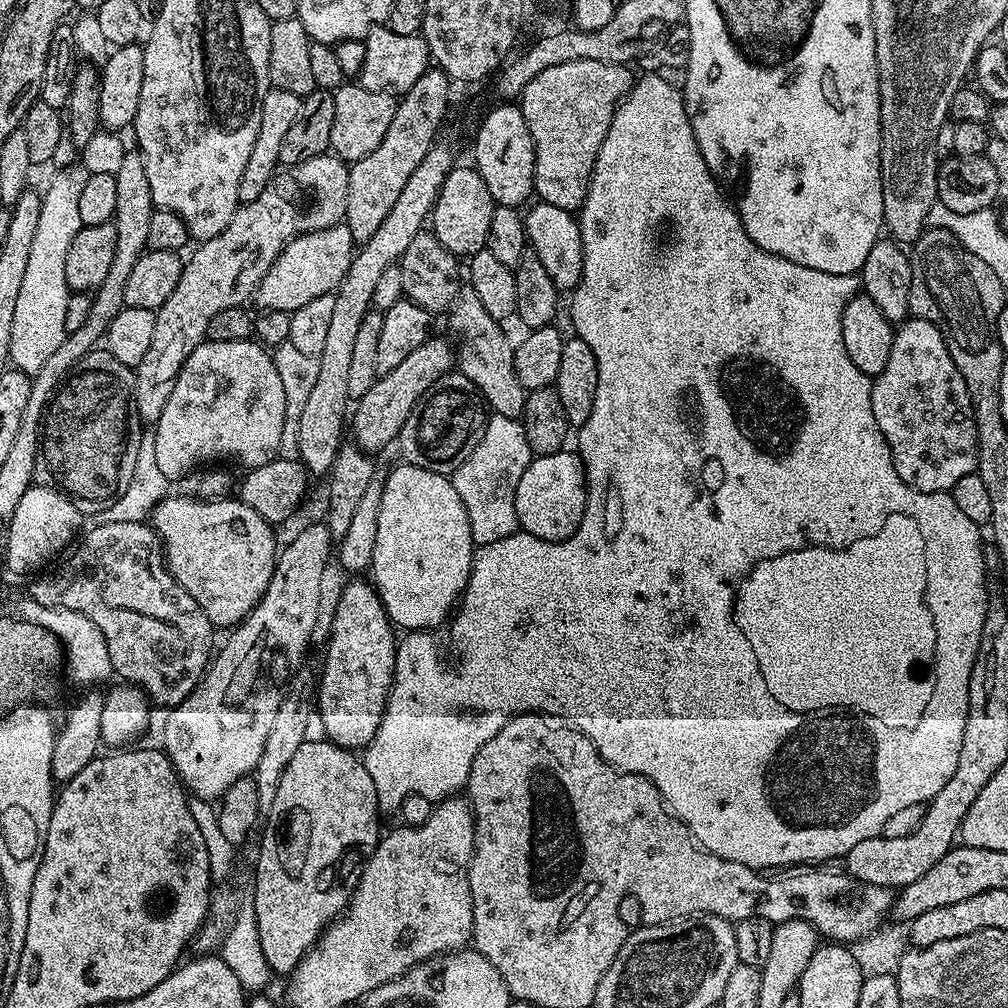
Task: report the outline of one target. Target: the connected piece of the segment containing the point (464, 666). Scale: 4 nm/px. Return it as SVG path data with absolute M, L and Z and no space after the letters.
M644 74L644 75L641 75L641 76L642 76L642 78L641 78L641 80L640 80L640 77L639 77L639 79L637 79L637 80L636 80L636 81L635 81L635 83L633 83L633 85L632 85L632 88L631 88L631 90L629 90L629 92L628 92L628 95L627 95L627 96L625 96L625 97L624 97L624 99L623 99L623 100L621 100L621 102L620 102L620 106L619 106L619 108L617 108L617 109L616 109L616 113L615 113L615 114L614 114L614 118L613 118L613 119L612 119L612 121L611 121L611 122L610 122L610 130L609 130L609 131L608 131L608 133L607 133L607 134L606 134L606 138L605 138L605 139L604 139L604 141L603 141L603 142L602 142L602 146L601 146L601 147L600 147L600 149L599 149L599 150L598 150L598 158L597 158L597 159L596 159L596 165L595 165L595 166L594 166L594 170L593 170L593 171L592 171L592 181L590 181L590 182L589 182L589 184L588 184L588 193L587 193L587 194L586 194L586 198L585 198L585 199L584 199L584 207L583 207L583 208L581 208L581 209L579 209L579 212L578 212L578 219L579 219L579 222L580 222L580 233L581 233L581 234L582 234L582 242L583 242L583 243L584 243L584 269L583 269L583 270L582 270L582 278L581 278L581 279L580 279L580 284L579 284L579 286L577 286L577 288L576 288L576 289L574 289L574 291L573 291L573 292L572 292L572 293L571 293L571 296L570 296L570 299L572 299L572 324L573 324L573 326L574 326L574 327L576 327L576 332L575 332L575 335L576 335L576 336L577 336L577 337L578 337L578 339L580 339L580 340L581 340L581 341L582 341L582 342L586 342L586 344L587 344L587 345L588 345L588 346L590 346L590 350L594 350L594 358L598 358L598 394L594 394L594 410L590 410L590 418L589 418L589 419L588 419L588 420L587 420L587 422L586 422L586 423L585 423L585 424L581 424L581 425L579 425L579 428L578 428L578 432L580 432L580 437L578 437L578 438L577 438L577 440L576 440L576 444L577 444L577 446L576 446L576 445L575 445L575 447L576 447L576 448L577 448L577 449L578 449L578 455L579 455L579 457L580 457L580 459L581 459L581 460L583 460L583 462L584 462L584 479L585 479L585 481L586 481L586 483L587 483L587 485L588 485L588 497L587 497L587 498L586 498L586 506L585 506L585 507L584 507L584 513L583 513L583 514L582 514L582 522L581 522L581 523L580 523L580 525L579 525L579 526L578 526L578 530L574 530L574 534L573 534L573 535L572 535L572 536L571 536L571 537L570 537L570 538L566 538L566 539L565 539L565 540L539 540L539 539L538 539L538 538L534 538L534 537L533 537L533 536L531 536L531 534L529 534L529 532L526 532L526 531L523 531L523 530L517 530L517 532L515 532L515 533L514 533L514 534L510 534L510 535L509 535L509 536L507 536L507 537L506 537L506 538L498 538L498 542L490 542L490 543L489 543L489 544L481 544L481 545L479 545L479 547L477 547L477 548L476 548L476 549L475 549L475 551L473 551L473 554L472 554L472 569L471 569L471 570L470 570L470 578L469 578L469 579L468 579L468 581L467 581L467 582L466 582L466 586L465 586L465 587L464 587L464 595L463 595L463 596L461 596L461 597L460 597L460 599L459 599L459 601L458 601L458 607L457 607L457 608L456 608L456 609L455 609L455 612L454 612L454 615L453 615L453 616L452 616L452 617L451 617L451 620L450 620L450 623L449 623L449 624L448 624L448 625L447 625L447 628L448 628L448 627L449 627L449 628L448 628L448 644L449 644L449 646L450 646L450 647L452 647L452 652L453 652L453 654L454 654L454 655L456 655L456 656L447 656L447 654L446 654L446 653L444 653L444 648L443 648L443 646L442 646L442 645L440 645L440 644L439 644L439 642L438 642L438 641L436 641L436 640L435 640L435 638L434 638L434 637L432 637L432 636L435 636L435 635L433 635L433 633L432 633L432 632L431 632L431 631L428 631L428 630L408 630L408 631L405 631L405 632L404 632L404 633L403 633L403 635L401 635L401 636L400 636L400 637L399 637L399 640L398 640L398 643L397 643L397 646L396 646L396 661L395 661L395 662L394 662L394 674L393 674L393 675L392 675L392 688L391 688L391 690L390 690L390 691L388 691L388 701L387 701L387 702L386 702L386 706L385 706L385 707L384 707L384 717L383 717L383 718L382 718L382 722L381 722L381 723L380 723L380 725L379 725L379 726L378 726L378 734L374 734L374 738L373 738L373 739L372 739L372 741L371 741L371 742L370 742L370 743L369 743L369 744L368 744L368 746L367 746L367 748L365 748L365 749L363 749L363 752L362 752L362 759L363 759L363 762L364 762L364 765L365 765L365 766L366 766L366 770L367 770L367 771L368 771L368 773L369 773L369 774L370 774L370 778L374 778L374 790L375 790L375 791L376 791L376 793L377 793L377 794L378 794L378 802L379 802L379 803L380 803L380 811L381 811L381 813L384 813L384 814L388 814L388 812L392 812L392 813L395 813L395 812L396 812L396 811L397 811L397 809L399 809L399 806L400 806L400 804L401 804L401 803L402 803L402 801L403 801L403 800L405 800L405 798L407 798L407 796L421 796L421 797L422 797L422 798L426 798L426 799L427 799L427 800L430 800L430 801L433 801L433 802L439 802L439 801L441 801L441 800L443 800L443 799L445 799L445 798L448 798L448 797L451 797L451 796L452 796L452 795L453 795L453 794L456 794L456 793L459 793L459 792L456 792L456 791L458 791L458 790L459 790L459 788L460 788L460 791L461 791L461 789L463 789L463 788L464 788L464 787L465 787L465 785L467 785L467 783L468 783L468 775L469 775L469 774L470 774L470 766L471 766L471 765L472 765L472 763L473 763L473 762L474 762L474 754L478 754L478 750L479 750L479 749L480 749L480 748L481 748L481 746L482 746L482 745L484 745L484 744L485 744L485 743L486 743L486 742L490 742L490 738L494 738L494 734L498 734L498 730L502 730L502 726L506 726L506 722L507 722L507 721L508 721L508 720L510 720L510 719L512 719L512 717L513 717L513 716L515 716L515 715L517 715L517 714L519 714L519 713L522 713L522 712L535 712L535 713L537 713L537 714L543 714L543 715L544 715L544 716L545 716L545 717L548 717L548 718L553 718L553 717L552 717L552 716L561 716L561 718L562 718L562 719L564 719L564 720L561 720L561 721L564 721L564 722L567 722L567 723L568 723L568 724L569 724L569 725L571 725L571 727L573 727L573 728L575 728L575 729L576 729L576 731L577 731L577 732L582 732L582 733L584 733L584 736L585 736L585 737L586 737L586 738L590 738L590 742L594 742L594 746L595 746L595 747L596 747L596 749L597 749L597 750L598 750L598 754L599 754L599 755L600 755L600 757L601 757L601 758L603 758L603 760L604 760L604 761L606 761L606 763L608 763L608 765L609 765L609 766L611 766L611 767L612 767L612 768L617 768L617 769L618 769L618 770L619 770L619 772L629 772L629 773L630 773L630 774L638 774L638 775L639 775L639 776L645 776L645 778L647 778L647 780L648 780L648 781L649 781L649 782L651 782L651 784L653 784L653 785L654 785L654 787L656 787L656 788L657 788L657 789L658 789L658 790L659 790L659 791L660 791L660 797L661 797L661 798L663 798L663 799L664 799L664 803L665 803L665 805L667 805L667 807L668 807L668 808L669 808L669 809L670 809L670 811L671 811L671 813L672 813L672 815L673 815L673 816L675 816L675 817L676 817L676 819L678 819L678 820L681 820L681 822L683 822L683 824L685 824L685 826L687 826L687 827L688 827L688 831L689 831L689 833L690 833L690 835L691 835L691 837L692 837L692 839L693 839L693 840L695 840L695 841L696 841L696 843L697 843L697 845L699 845L699 847L701 847L701 848L704 848L704 849L706 849L706 850L707 850L707 852L713 852L713 853L714 853L714 854L715 854L715 856L721 856L721 857L722 857L722 858L726 858L726 859L727 859L727 860L729 860L729 861L730 861L730 862L738 862L738 863L739 863L739 864L741 864L741 865L742 865L742 866L746 866L746 867L747 867L747 868L755 868L755 869L757 869L757 870L784 870L784 869L787 869L787 868L788 868L788 867L789 867L789 866L816 866L816 865L819 865L819 864L816 864L816 863L818 863L818 862L819 862L819 860L832 860L832 859L834 859L834 858L835 858L835 856L840 856L840 858L844 858L844 857L847 857L847 854L848 854L848 852L849 852L849 851L850 851L850 850L854 850L854 846L858 846L858 842L866 842L866 838L874 838L874 837L875 837L875 836L879 836L879 835L881 835L881 833L883 833L883 831L884 831L884 827L885 827L885 826L886 826L886 818L894 818L894 814L898 814L898 810L906 810L906 806L914 806L914 805L915 805L915 804L918 804L918 805L921 805L921 806L924 806L924 805L927 805L927 803L928 803L928 801L930 801L930 800L933 800L933 798L934 798L934 797L935 797L935 796L936 796L936 795L937 795L937 794L938 794L938 790L942 790L942 786L946 786L946 782L950 782L950 774L954 774L954 769L956 769L956 767L957 767L957 766L958 766L958 754L959 754L959 752L960 752L960 751L962 751L962 734L963 734L963 733L964 733L964 731L965 731L965 730L966 730L966 714L967 714L967 713L968 713L968 691L969 691L969 690L970 690L970 670L971 670L971 669L972 669L972 667L973 667L973 666L974 666L974 658L975 658L975 657L976 657L976 655L977 655L977 654L978 654L978 642L979 642L979 641L980 641L980 639L981 639L981 638L982 638L982 622L983 622L983 621L984 621L984 615L985 615L985 614L986 614L986 610L987 610L987 609L988 609L988 597L989 597L989 595L990 595L990 589L988 589L988 588L987 588L987 586L986 586L986 585L984 585L984 579L986 579L986 573L985 573L985 571L984 571L984 549L985 549L985 545L984 545L984 544L983 544L983 543L981 543L981 544L980 544L980 532L982 532L982 528L981 528L981 525L979 525L979 524L975 524L975 523L974 523L974 522L970 522L970 518L966 518L966 514L962 514L962 509L961 509L961 508L960 508L960 507L959 507L959 506L957 506L957 505L956 505L956 504L955 504L955 503L954 503L954 498L953 498L953 497L952 497L952 496L951 496L951 494L949 494L949 493L948 493L948 492L920 492L920 491L918 491L918 489L917 489L917 488L912 488L912 487L910 487L910 485L908 485L908 484L907 484L907 483L906 483L906 482L902 482L902 478L898 478L898 470L894 470L894 462L893 462L893 461L892 461L892 455L891 455L891 454L890 454L890 446L889 446L889 445L888 445L888 443L887 443L887 442L886 442L886 438L885 438L885 437L884 437L884 435L883 435L883 434L882 434L882 430L878 430L878 422L874 422L874 410L873 410L873 409L872 409L872 380L871 380L871 379L870 379L870 377L868 377L868 376L867 376L867 375L866 375L866 374L862 374L862 373L861 373L861 372L860 372L860 371L859 371L859 370L858 370L858 366L854 366L854 362L850 362L850 354L846 354L846 342L842 342L842 314L843 314L843 313L844 313L844 307L845 307L845 306L846 306L846 302L850 302L850 298L851 298L851 297L852 297L852 296L855 296L855 295L857 295L857 292L858 292L858 280L857 280L857 277L856 277L856 276L843 276L843 275L842 275L842 274L826 274L826 273L825 273L825 272L823 272L823 271L822 271L822 270L810 270L810 266L798 266L798 265L797 265L797 264L795 264L795 263L794 263L794 262L790 262L790 261L789 261L789 260L787 260L787 259L786 259L786 258L782 258L782 257L781 257L781 256L779 256L779 255L778 255L778 254L770 254L770 253L769 253L769 252L767 252L767 251L766 251L766 250L762 250L762 249L761 249L761 248L759 248L759 247L758 247L758 246L757 246L757 245L756 245L756 243L755 243L755 242L753 242L753 240L752 240L752 239L751 239L751 238L750 238L750 234L746 234L746 230L745 230L745 229L744 229L744 227L743 227L743 226L742 226L742 222L741 222L741 221L740 221L740 214L739 214L739 212L737 212L737 211L736 211L736 209L735 209L735 207L734 207L734 204L733 204L733 201L732 201L732 200L731 200L731 199L729 199L729 197L728 197L728 200L727 200L727 198L726 198L726 197L724 197L724 196L723 196L723 194L722 194L722 193L720 193L720 188L721 188L721 185L720 185L720 184L719 184L719 183L718 183L718 181L717 181L717 179L716 179L716 177L715 177L715 176L713 176L713 174L712 174L712 172L711 172L711 171L710 171L710 170L709 170L709 168L708 168L708 167L707 167L707 166L706 166L706 158L702 158L702 150L698 150L698 142L697 142L697 141L696 141L696 139L695 139L695 138L694 138L694 130L693 130L693 129L692 129L692 127L691 127L691 126L690 126L690 118L689 118L689 117L688 117L688 115L687 115L687 114L686 114L686 106L685 106L685 105L684 105L684 94L683 94L683 91L681 91L681 89L680 89L680 88L679 88L679 87L677 87L677 85L676 85L676 88L675 88L675 86L674 86L674 85L672 85L672 84L671 84L671 82L670 82L670 81L668 81L668 80L663 80L663 78L662 78L662 77L660 77L660 76L662 76L662 75L660 75L660 74Z

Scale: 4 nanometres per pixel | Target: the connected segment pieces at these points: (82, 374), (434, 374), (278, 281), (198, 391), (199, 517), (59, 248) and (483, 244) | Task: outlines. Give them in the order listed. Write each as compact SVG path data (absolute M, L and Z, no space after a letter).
M93 350L72 367L44 409L35 483L63 493L80 513L107 512L118 498L122 498L122 494L126 494L126 486L130 486L130 478L134 478L134 461L138 459L142 435L140 416L134 402L135 381L133 369L122 366L122 362L107 350Z
M433 335L422 342L418 350L412 351L397 368L390 370L390 374L377 376L370 390L358 397L350 412L350 436L356 447L369 454L377 454L391 440L393 443L399 437L406 418L410 418L410 410L414 410L418 398L426 394L426 390L430 390L438 378L453 371L453 368L453 345L448 345L442 337Z
M343 222L317 232L293 236L292 241L285 244L270 270L266 270L262 282L256 287L254 304L257 304L257 309L265 312L293 312L298 310L298 306L306 306L306 302L313 298L322 298L322 294L327 292L335 293L353 255L354 241L348 225Z
M252 338L230 342L205 339L192 351L190 358L186 358L174 382L174 390L170 390L166 410L162 410L162 418L158 418L154 426L154 454L169 482L182 479L199 464L224 462L220 460L237 460L245 469L257 468L277 459L285 418L286 390L282 390L269 349Z
M169 494L164 501L153 510L150 517L151 527L156 529L160 543L166 553L166 563L172 577L202 606L202 614L217 629L231 630L245 620L254 610L254 606L270 586L270 578L274 574L278 543L273 525L262 518L250 506L246 506L239 498L225 498L222 500L201 500L188 496Z
M80 162L60 168L52 176L48 189L43 189L40 201L42 214L38 214L38 230L30 246L30 263L22 278L22 290L18 293L18 306L14 310L14 326L10 330L8 359L11 367L34 374L46 363L46 358L62 346L68 335L66 306L70 289L66 282L66 254L70 242L84 227L78 215L78 198L86 186L89 172Z
M457 166L442 182L436 204L430 217L430 231L458 258L470 258L476 252L483 252L488 247L490 234L490 218L497 204L490 198L490 190L486 190L486 182L477 174L475 167Z

